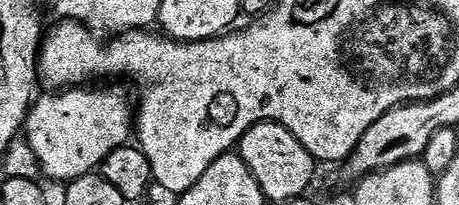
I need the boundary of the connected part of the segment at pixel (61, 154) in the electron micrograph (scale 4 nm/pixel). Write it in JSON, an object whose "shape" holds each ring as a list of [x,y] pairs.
{"shape":[[[81,85],[78,87],[73,87],[71,89],[60,89],[55,93],[48,93],[52,95],[44,95],[33,102],[29,113],[28,121],[24,124],[23,134],[28,140],[30,149],[34,149],[34,157],[38,157],[40,162],[40,170],[42,172],[43,178],[57,179],[60,185],[67,185],[72,182],[72,180],[82,177],[83,175],[91,175],[93,172],[99,168],[100,164],[103,163],[106,157],[110,157],[110,153],[114,153],[114,149],[125,146],[129,142],[128,138],[133,138],[134,135],[134,107],[128,104],[128,95],[120,87],[96,87],[100,85]]]}

